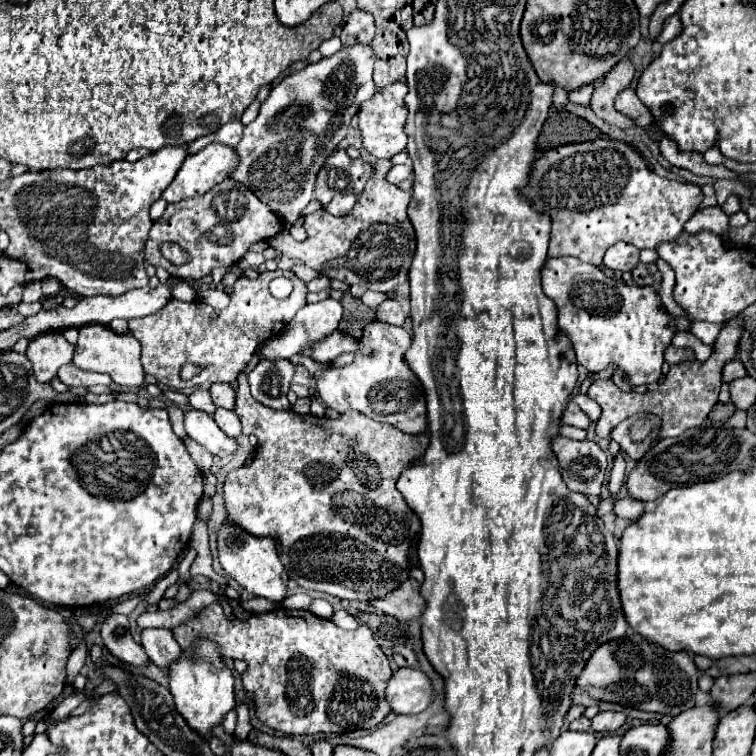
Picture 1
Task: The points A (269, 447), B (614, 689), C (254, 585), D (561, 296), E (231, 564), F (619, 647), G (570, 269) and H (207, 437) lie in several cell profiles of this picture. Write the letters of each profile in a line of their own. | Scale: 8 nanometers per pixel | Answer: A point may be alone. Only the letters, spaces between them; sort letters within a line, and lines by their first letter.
A
B F
C E
D G
H

